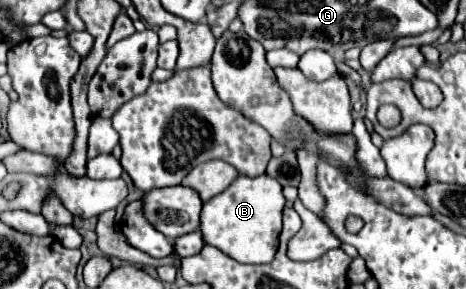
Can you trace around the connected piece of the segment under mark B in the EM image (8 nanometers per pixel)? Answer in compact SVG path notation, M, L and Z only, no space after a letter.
M266 173L254 179L238 175L226 191L204 203L204 209L200 213L200 233L204 237L204 243L222 249L222 253L234 261L246 265L264 265L270 263L278 251L282 209L282 185L274 177Z

